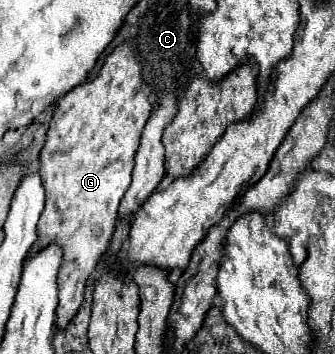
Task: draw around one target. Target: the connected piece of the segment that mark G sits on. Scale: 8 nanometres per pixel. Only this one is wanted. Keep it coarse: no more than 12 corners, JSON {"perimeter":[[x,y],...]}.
{"perimeter":[[118,45],[58,99],[30,255],[62,249],[56,329],[106,253],[152,113]]}

